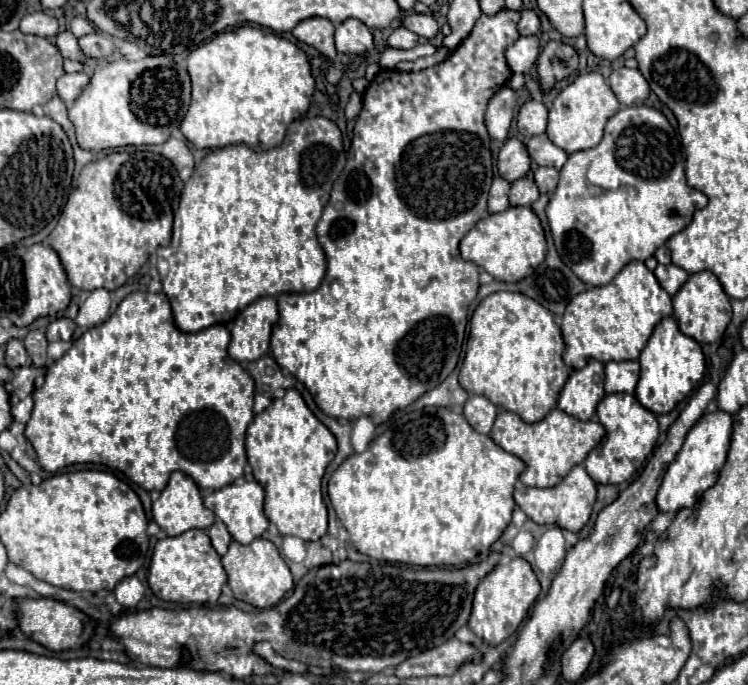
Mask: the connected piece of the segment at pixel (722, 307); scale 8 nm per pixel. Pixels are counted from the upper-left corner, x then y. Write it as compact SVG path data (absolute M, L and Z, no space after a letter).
M710 272L690 274L688 282L672 296L672 304L674 304L674 320L678 322L678 328L686 336L694 338L698 344L712 344L720 340L720 336L724 334L726 326L732 320L730 298L722 290L722 284L718 282L718 278Z

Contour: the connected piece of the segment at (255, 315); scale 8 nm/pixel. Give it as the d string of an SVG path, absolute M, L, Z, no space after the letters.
M270 296L258 298L250 306L246 306L230 326L230 358L240 364L246 364L264 356L270 348L270 332L276 320L278 304Z

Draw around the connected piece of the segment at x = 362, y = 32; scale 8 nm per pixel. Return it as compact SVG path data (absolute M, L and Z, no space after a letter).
M344 20L336 26L336 50L340 54L366 54L374 48L374 38L360 20Z

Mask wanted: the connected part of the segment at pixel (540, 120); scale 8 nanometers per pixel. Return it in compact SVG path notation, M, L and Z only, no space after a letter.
M528 100L518 110L518 130L524 138L542 134L548 124L548 110L542 102Z

